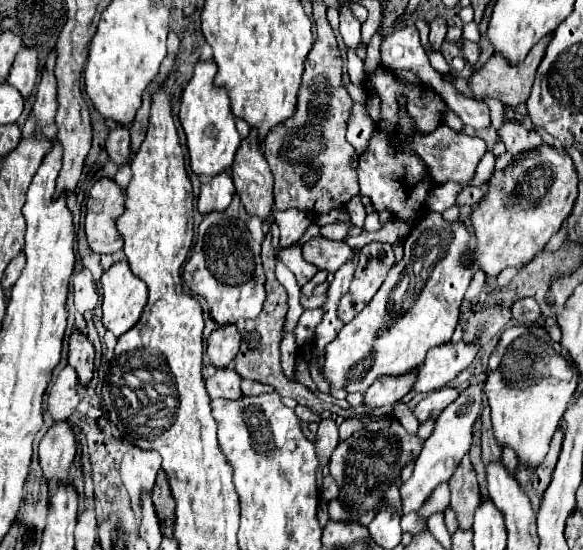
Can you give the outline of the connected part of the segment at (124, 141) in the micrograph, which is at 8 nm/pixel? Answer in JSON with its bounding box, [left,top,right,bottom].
[105,127,131,167]

